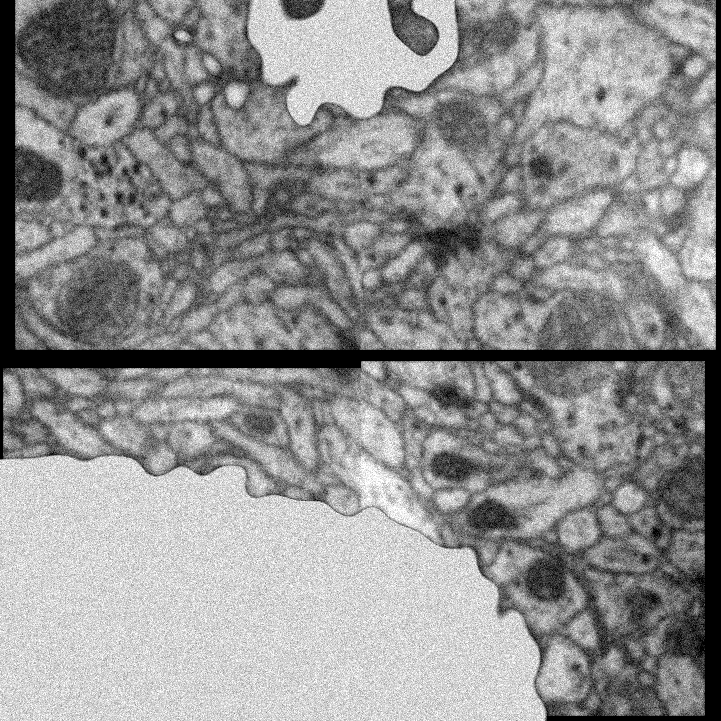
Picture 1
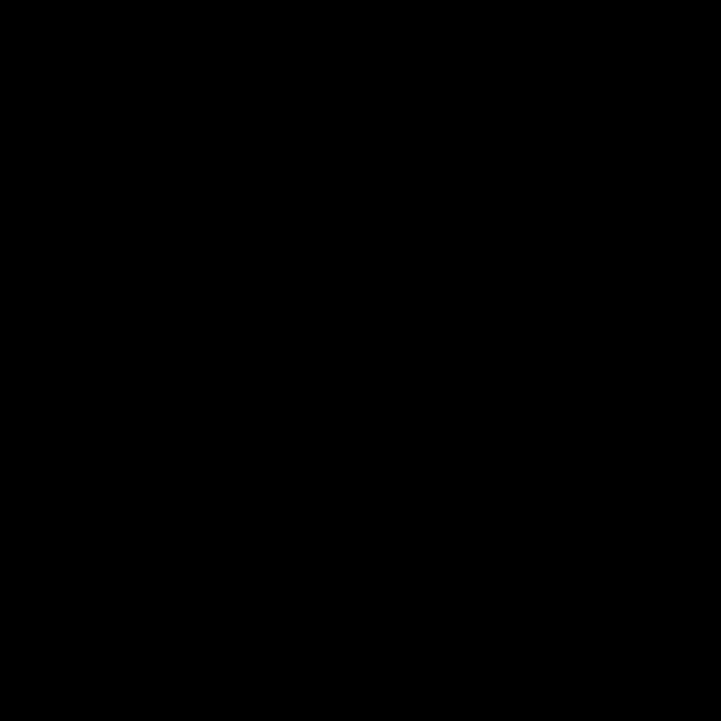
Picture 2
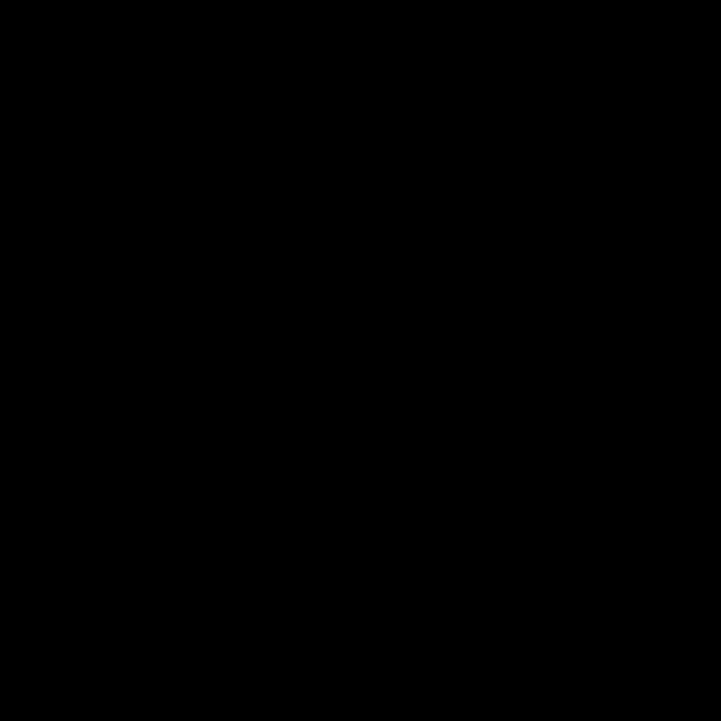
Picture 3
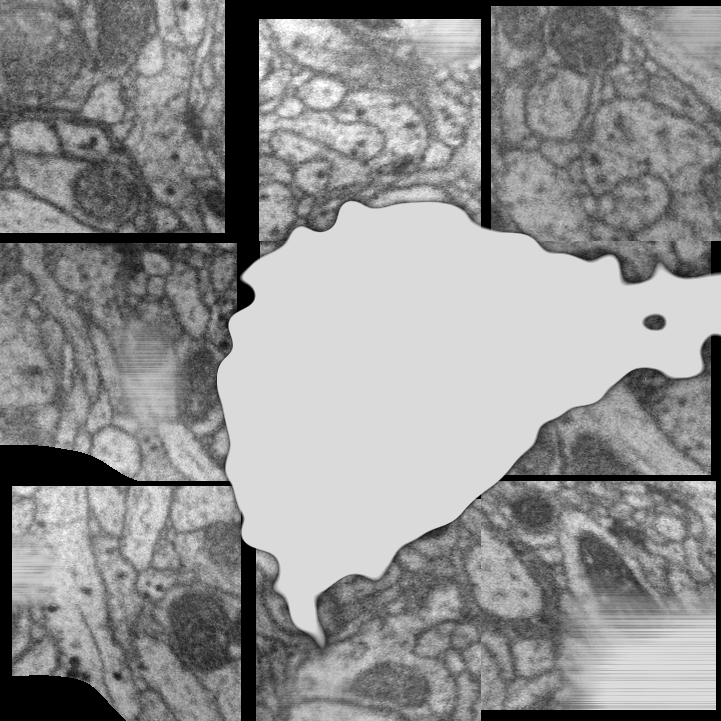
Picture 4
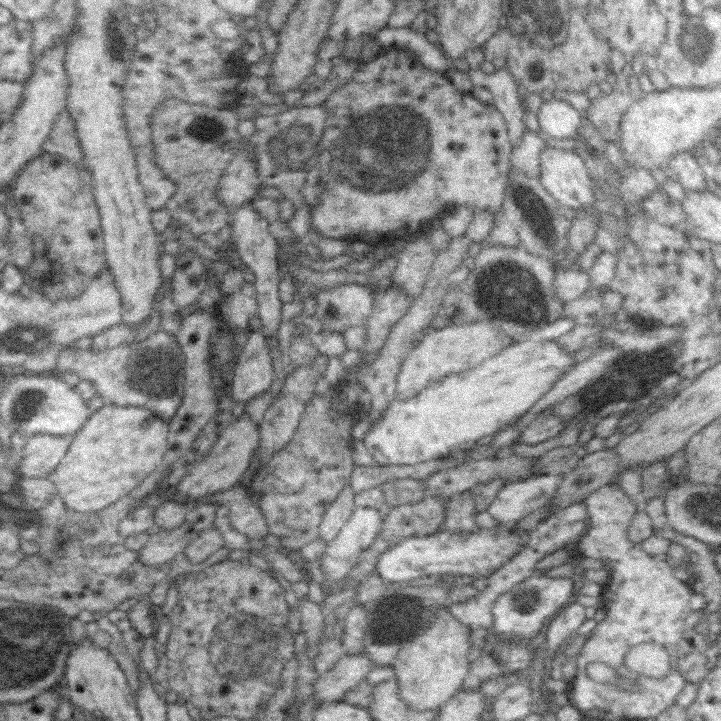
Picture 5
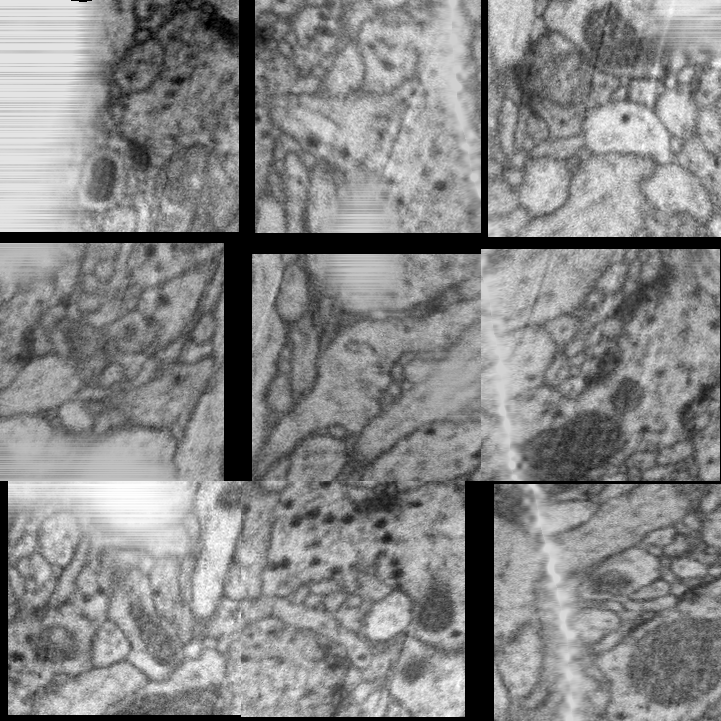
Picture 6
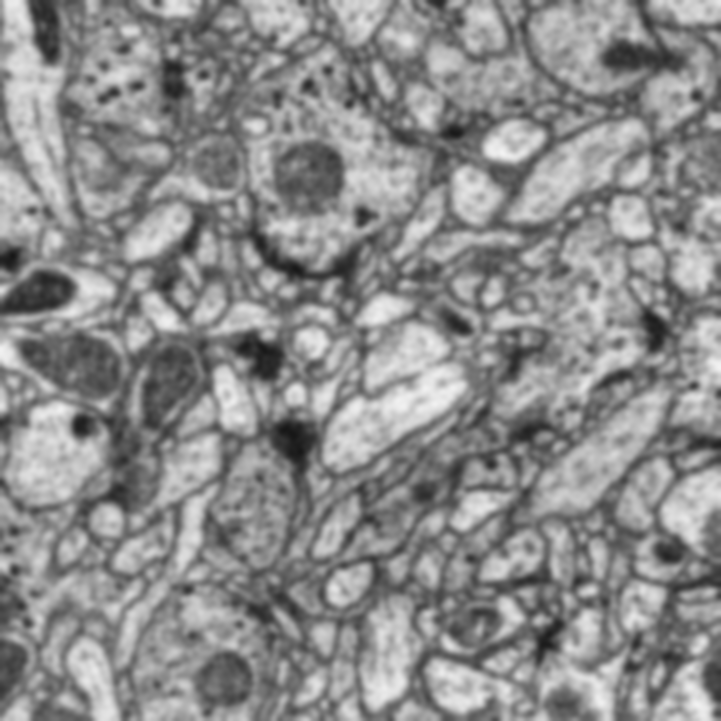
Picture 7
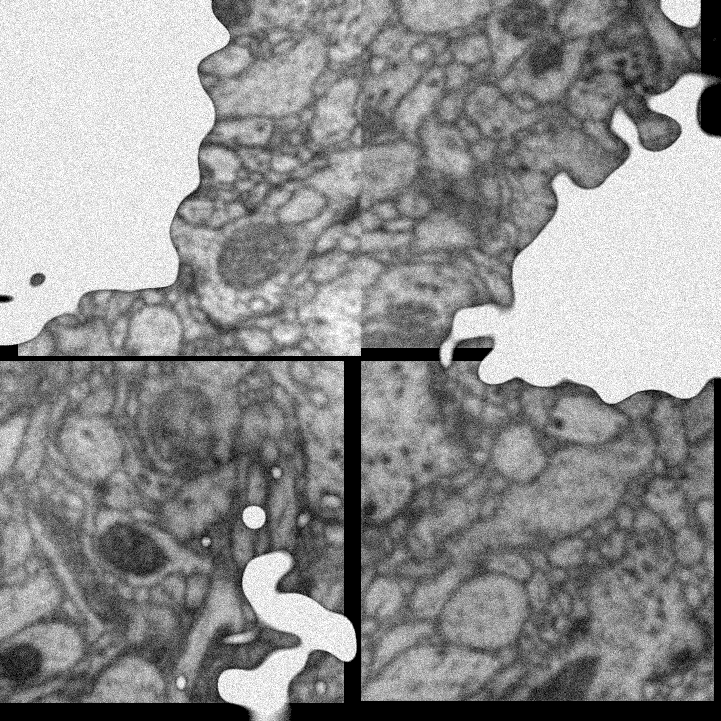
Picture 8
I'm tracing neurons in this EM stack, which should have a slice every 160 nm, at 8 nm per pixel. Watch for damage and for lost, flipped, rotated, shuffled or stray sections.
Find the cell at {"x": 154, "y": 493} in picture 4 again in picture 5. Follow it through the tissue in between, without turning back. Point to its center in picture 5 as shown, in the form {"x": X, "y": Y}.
{"x": 95, "y": 680}

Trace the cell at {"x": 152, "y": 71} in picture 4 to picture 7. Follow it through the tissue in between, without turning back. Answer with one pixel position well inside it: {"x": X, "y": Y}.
{"x": 515, "y": 140}

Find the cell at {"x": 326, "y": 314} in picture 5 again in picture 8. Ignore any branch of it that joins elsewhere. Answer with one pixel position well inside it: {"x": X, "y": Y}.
{"x": 385, "y": 598}

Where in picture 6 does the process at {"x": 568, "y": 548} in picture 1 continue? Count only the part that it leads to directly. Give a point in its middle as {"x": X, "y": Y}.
{"x": 545, "y": 187}

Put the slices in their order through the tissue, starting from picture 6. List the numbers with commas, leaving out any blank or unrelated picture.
6, 8, 7, 5, 1, 4

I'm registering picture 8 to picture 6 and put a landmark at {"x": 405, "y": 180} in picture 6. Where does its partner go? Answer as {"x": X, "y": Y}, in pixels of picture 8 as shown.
{"x": 369, "y": 399}

